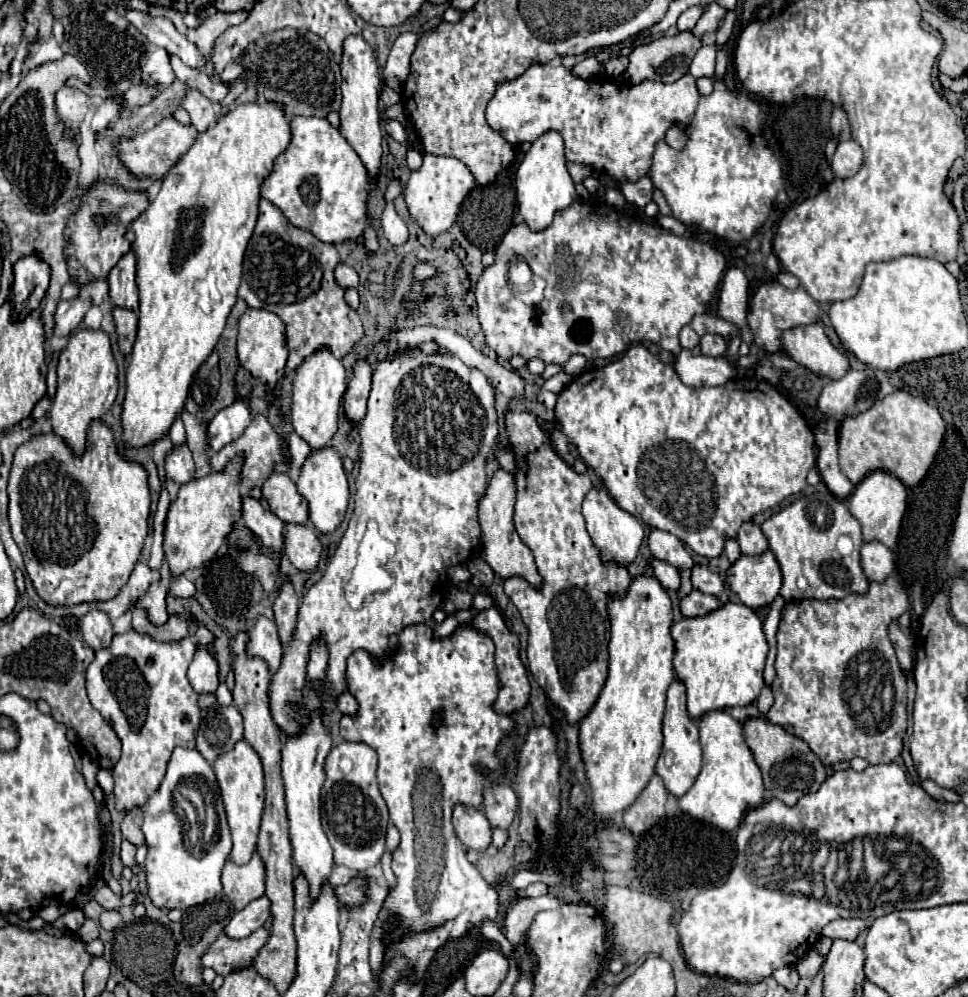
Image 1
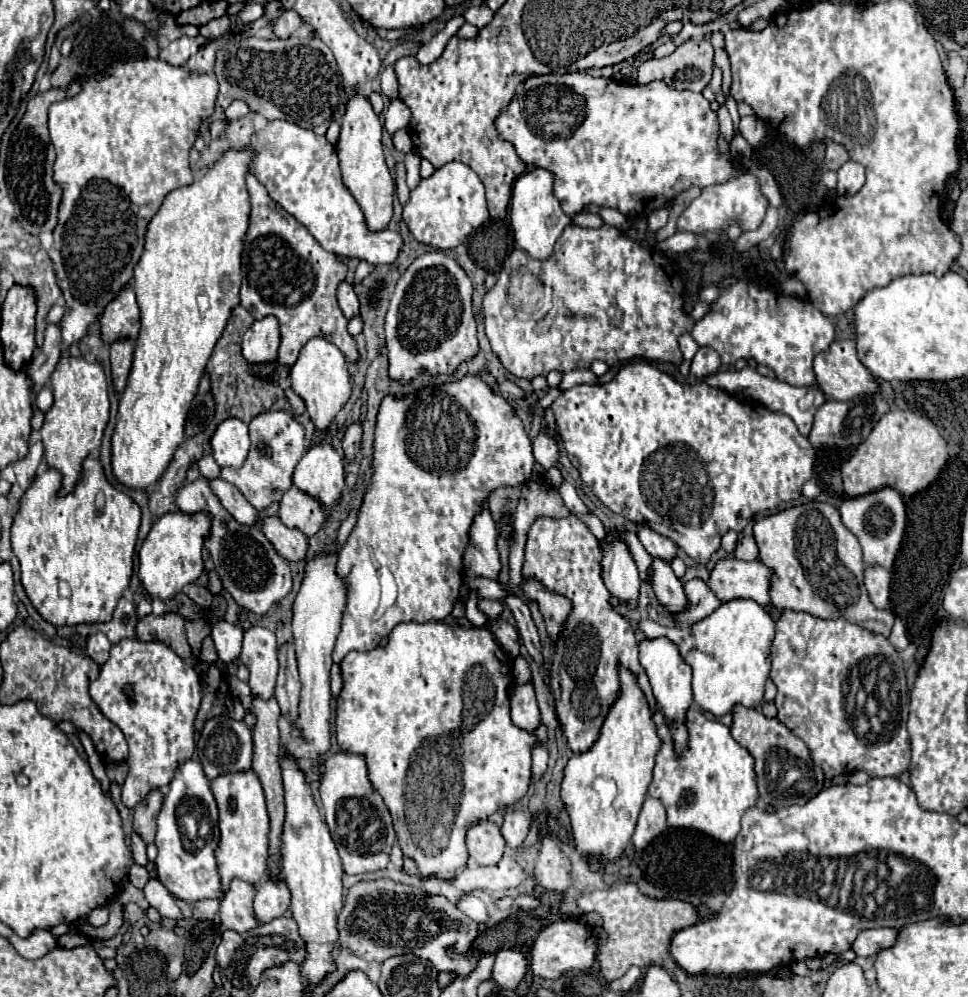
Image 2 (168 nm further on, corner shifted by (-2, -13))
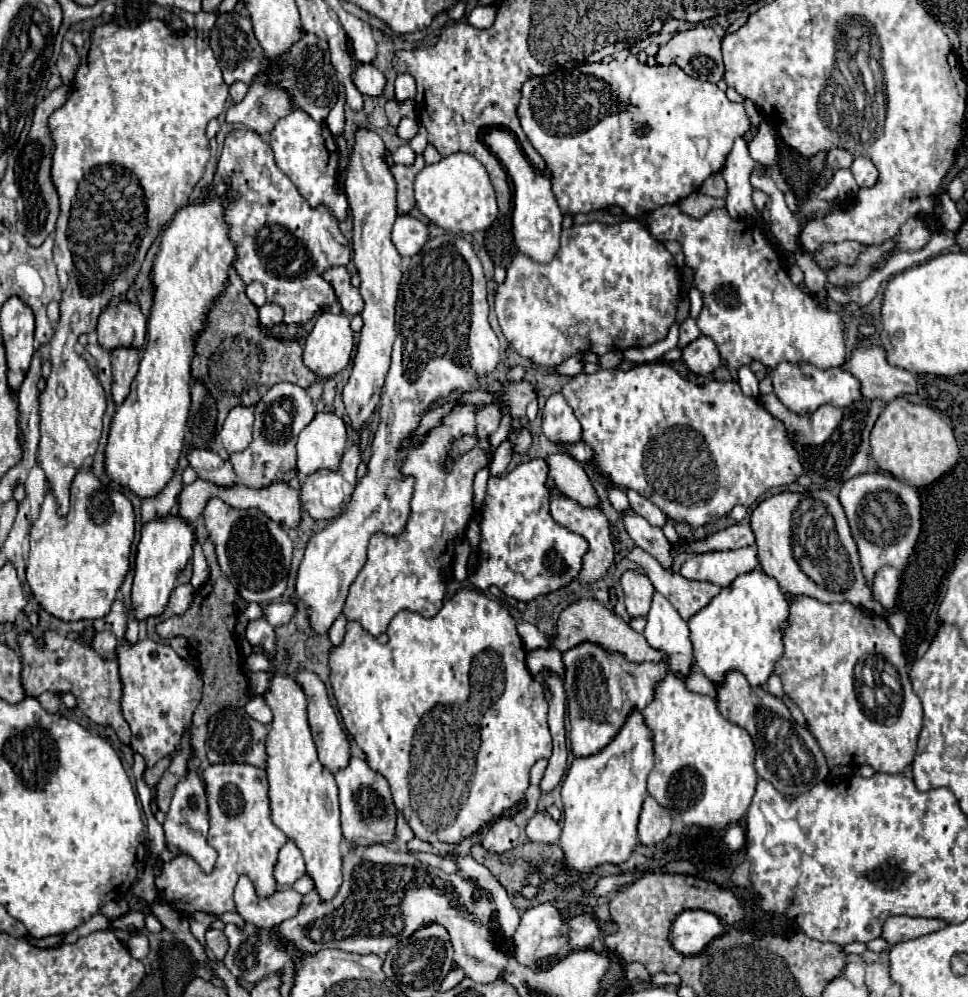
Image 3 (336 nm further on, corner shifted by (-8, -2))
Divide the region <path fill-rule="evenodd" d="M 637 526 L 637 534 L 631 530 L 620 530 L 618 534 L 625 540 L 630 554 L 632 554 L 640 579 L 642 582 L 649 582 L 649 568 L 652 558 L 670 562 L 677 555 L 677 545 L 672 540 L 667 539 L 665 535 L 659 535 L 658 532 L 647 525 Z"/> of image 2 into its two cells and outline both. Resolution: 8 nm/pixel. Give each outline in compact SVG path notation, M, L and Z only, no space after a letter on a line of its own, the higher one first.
M647 525L638 526L638 539L646 552L653 558L664 559L668 562L677 555L677 545L672 540L667 539L665 535L659 535L658 532Z
M620 530L618 534L625 540L630 554L632 554L632 558L638 568L640 579L642 582L649 582L649 568L653 557L646 552L646 548L642 546L642 542L639 541L638 535L634 531Z

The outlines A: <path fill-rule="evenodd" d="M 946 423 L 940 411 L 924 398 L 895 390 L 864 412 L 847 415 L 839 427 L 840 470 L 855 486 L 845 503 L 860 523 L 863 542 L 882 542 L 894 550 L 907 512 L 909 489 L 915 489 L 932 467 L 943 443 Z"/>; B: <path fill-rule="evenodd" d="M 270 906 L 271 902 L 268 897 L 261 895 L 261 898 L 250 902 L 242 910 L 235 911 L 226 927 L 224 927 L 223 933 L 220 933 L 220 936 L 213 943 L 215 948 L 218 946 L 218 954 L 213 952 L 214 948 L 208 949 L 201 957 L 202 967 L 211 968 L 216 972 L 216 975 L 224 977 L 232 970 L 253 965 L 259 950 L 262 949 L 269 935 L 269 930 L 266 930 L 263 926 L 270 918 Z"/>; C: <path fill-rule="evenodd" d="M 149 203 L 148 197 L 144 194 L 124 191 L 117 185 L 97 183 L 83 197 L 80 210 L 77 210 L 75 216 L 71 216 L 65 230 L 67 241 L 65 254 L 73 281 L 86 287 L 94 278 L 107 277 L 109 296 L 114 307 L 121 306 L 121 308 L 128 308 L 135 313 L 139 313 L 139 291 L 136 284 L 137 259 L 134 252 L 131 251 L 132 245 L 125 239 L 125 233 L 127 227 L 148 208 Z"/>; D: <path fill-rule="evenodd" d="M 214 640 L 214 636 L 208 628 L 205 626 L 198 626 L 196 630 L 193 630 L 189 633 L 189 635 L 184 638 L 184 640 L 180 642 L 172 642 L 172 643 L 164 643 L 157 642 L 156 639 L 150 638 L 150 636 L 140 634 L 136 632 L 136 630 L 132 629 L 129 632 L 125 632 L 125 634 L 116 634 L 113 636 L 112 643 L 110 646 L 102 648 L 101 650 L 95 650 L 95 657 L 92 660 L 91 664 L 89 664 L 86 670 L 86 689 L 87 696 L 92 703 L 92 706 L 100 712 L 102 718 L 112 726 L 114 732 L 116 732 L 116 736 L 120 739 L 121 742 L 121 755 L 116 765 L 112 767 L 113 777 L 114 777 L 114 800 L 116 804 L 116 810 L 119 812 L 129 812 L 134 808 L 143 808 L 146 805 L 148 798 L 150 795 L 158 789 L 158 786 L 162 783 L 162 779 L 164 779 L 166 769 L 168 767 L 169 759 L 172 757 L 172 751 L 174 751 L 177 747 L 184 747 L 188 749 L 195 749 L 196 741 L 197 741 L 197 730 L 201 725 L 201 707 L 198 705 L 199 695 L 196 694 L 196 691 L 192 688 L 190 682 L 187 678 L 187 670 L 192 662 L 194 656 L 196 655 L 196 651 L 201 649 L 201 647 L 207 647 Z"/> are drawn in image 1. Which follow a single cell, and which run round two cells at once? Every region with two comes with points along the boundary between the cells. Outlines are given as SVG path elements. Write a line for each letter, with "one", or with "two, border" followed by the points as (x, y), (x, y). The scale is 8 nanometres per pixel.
A: two, border (855, 487), (868, 473), (880, 469), (894, 475), (907, 490)
B: two, border (262, 927), (260, 926), (245, 937), (238, 939), (223, 933)
C: two, border (130, 251), (117, 261), (109, 270), (107, 276)
D: one

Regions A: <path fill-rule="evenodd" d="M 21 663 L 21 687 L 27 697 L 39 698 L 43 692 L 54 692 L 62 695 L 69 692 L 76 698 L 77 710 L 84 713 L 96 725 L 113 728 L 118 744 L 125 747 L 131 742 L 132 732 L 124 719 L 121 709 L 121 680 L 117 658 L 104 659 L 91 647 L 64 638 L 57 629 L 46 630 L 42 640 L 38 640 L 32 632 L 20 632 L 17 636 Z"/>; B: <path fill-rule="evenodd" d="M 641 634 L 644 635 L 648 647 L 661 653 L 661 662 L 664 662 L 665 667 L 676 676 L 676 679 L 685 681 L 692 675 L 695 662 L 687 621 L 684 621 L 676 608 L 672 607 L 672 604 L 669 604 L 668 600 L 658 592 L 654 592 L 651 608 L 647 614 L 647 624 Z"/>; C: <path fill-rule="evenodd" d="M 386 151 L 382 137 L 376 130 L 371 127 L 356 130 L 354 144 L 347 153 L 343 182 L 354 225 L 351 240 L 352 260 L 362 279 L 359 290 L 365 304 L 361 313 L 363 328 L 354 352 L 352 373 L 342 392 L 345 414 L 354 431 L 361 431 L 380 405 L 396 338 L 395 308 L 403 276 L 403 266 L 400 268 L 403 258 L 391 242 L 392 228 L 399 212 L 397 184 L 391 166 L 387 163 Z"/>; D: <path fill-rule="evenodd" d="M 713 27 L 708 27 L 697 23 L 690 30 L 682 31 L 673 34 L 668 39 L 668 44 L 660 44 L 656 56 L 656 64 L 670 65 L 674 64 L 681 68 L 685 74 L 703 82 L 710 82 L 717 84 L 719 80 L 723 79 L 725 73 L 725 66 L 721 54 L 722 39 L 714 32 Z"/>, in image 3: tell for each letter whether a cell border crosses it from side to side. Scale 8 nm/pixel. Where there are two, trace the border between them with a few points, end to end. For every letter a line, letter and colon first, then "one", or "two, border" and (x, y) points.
A: one
B: one
C: one
D: one

